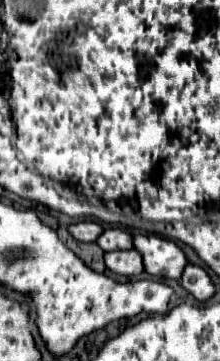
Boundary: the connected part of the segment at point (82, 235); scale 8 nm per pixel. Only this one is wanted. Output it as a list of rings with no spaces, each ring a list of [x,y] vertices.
[[[85,220],[85,222],[77,222],[77,224],[71,224],[69,226],[69,232],[75,240],[79,242],[95,242],[97,236],[103,232],[103,226],[99,222],[91,222],[91,220]]]

